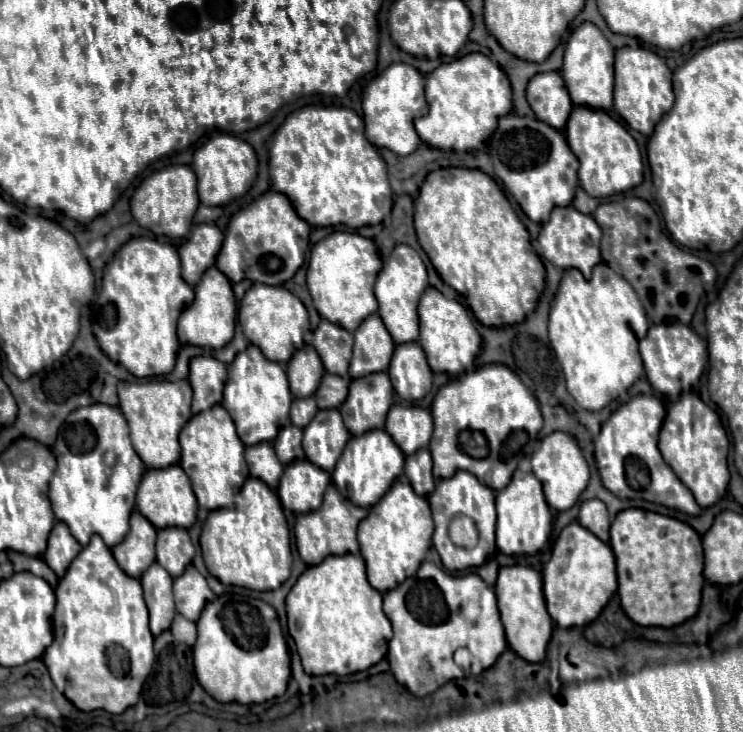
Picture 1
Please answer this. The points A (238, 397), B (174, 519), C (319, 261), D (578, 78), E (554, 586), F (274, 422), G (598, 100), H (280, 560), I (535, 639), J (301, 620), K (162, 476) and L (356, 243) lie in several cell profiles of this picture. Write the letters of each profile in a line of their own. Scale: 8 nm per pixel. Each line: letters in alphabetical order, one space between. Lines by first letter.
A F
B K
C L
D G
E
H
I
J

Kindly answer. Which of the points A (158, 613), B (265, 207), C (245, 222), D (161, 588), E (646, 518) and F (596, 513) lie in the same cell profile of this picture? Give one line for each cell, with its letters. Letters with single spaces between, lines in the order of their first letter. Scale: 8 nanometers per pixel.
A D
B C
E
F

